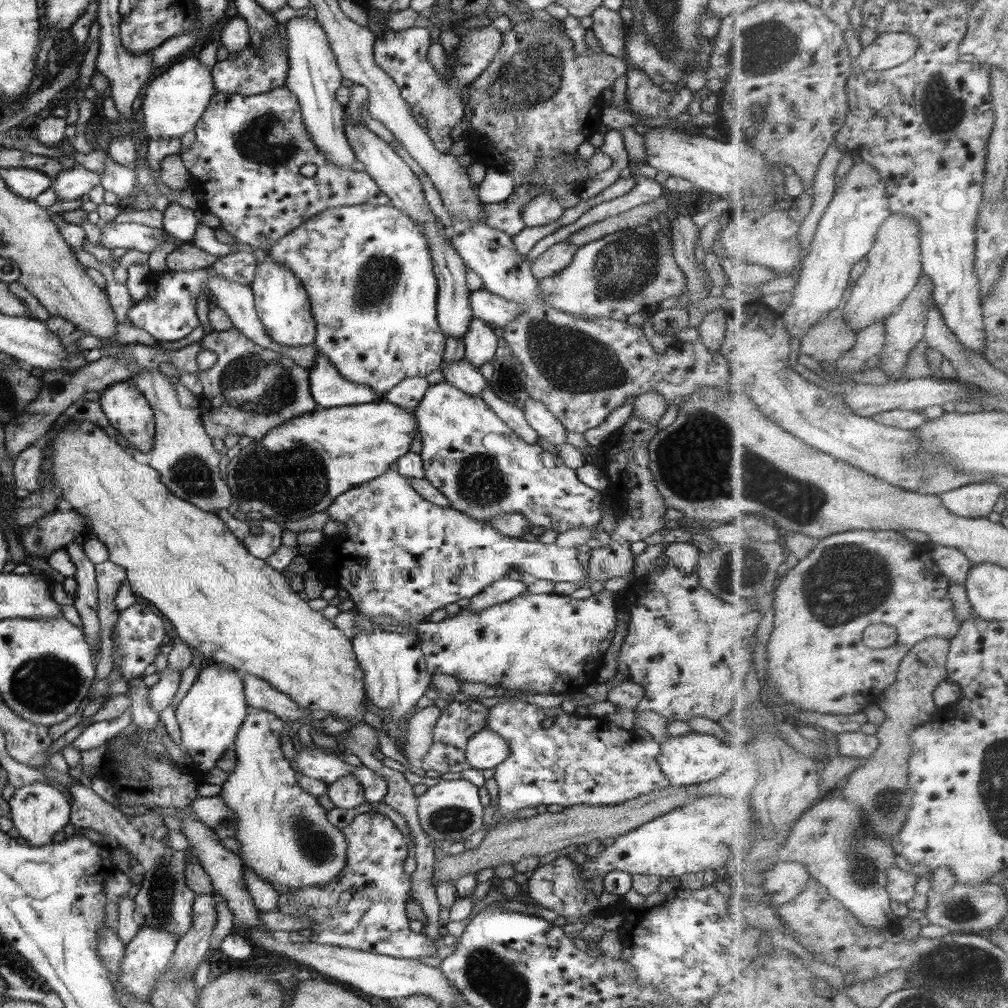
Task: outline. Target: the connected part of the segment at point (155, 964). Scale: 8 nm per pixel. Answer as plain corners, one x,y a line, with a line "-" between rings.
141,921
139,931
125,945
125,955
121,962
122,972
117,979
131,995
134,995
138,1000
143,1000
151,1004
149,999
150,991
153,989
157,978
170,964
176,945
177,934

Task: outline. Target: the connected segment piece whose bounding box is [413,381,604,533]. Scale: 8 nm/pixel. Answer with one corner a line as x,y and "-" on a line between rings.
446,381
441,383
431,384
418,403
416,409
413,410
417,419
417,431
421,436
422,457
425,473
425,478
428,479
446,498
451,502
451,507
465,512
469,517
474,517
476,520
489,523
489,520
499,514
520,514
530,521
530,524
542,526
545,530
556,530
556,532
566,532
573,528
585,526
597,526
600,523
603,514
602,497
604,492
598,492
595,489
588,487
584,482
581,482
576,476
576,471
568,468
563,463
563,460
557,454
546,451
539,443
528,444
522,437
519,437
490,407
483,401
482,397
472,396
470,393
462,392
462,389
456,388
453,384
448,384

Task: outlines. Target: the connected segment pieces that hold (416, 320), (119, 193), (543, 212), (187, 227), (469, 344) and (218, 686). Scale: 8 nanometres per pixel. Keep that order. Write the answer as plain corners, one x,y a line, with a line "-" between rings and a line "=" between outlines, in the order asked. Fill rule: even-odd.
391,205
328,208
284,235
268,252
301,280
316,321
313,345
346,380
369,386
383,397
404,378
441,370
446,336
437,321
437,278
429,244
410,217
=
106,156
104,162
105,170
100,175
99,184
104,190
109,190
120,199
117,206
121,209
129,209
134,200
136,192
137,174
133,168
122,166
110,156
=
545,192
533,198
522,208
522,222
525,227
544,226
562,218
563,206
555,199
553,192
=
170,202
163,214
163,229
166,233
174,236
179,242
192,242
196,226
199,225
198,218
194,216
194,210
183,208
176,202
=
473,317
464,339
464,359
469,360
477,369
495,356
498,336
487,322
=
210,663
200,669
194,685
175,710
182,744
196,768
207,772
216,766
215,762
218,762
222,753
232,748
249,709
243,678
236,671
224,665

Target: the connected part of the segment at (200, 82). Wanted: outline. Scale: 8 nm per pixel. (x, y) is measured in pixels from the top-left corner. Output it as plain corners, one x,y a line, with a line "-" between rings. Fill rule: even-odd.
192,56
177,63
173,62
166,72
146,85
142,92
144,98
141,110
150,139
181,139
182,135
194,130
214,95
214,82
210,72
210,68
202,64
198,57

